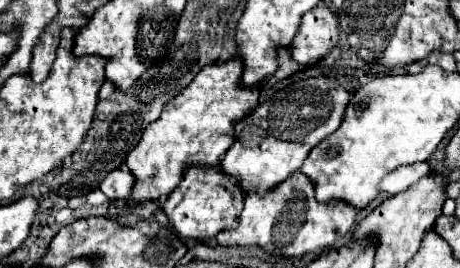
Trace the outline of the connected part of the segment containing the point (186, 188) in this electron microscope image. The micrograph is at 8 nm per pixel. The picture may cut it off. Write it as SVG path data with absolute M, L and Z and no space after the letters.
M191 167L185 171L177 189L163 201L163 211L169 219L169 227L179 237L189 237L195 241L213 239L219 231L237 227L237 219L243 207L243 193L239 191L235 179L225 175L219 167L213 171L209 167Z

